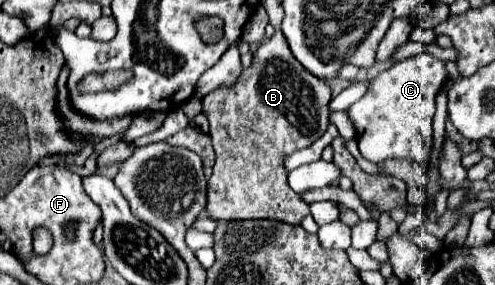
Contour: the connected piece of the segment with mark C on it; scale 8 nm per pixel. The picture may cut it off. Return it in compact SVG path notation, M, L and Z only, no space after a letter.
M431 55L403 59L379 77L371 79L367 93L347 109L361 155L377 165L387 159L407 159L429 165L433 149L431 123L435 115L435 95L443 87L445 79L445 63Z

